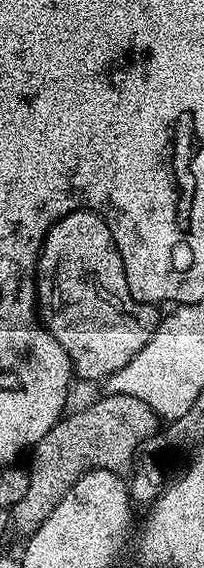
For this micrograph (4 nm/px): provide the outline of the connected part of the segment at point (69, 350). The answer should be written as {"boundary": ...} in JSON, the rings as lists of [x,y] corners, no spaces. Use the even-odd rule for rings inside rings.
{"boundary":[[[74,211],[48,229],[39,251],[39,263],[35,266],[35,297],[40,320],[57,345],[65,349],[76,380],[106,381],[117,369],[125,369],[125,365],[145,349],[161,318],[156,304],[140,303],[136,295],[129,293],[125,265],[113,241],[113,233],[106,219],[96,211]]]}

